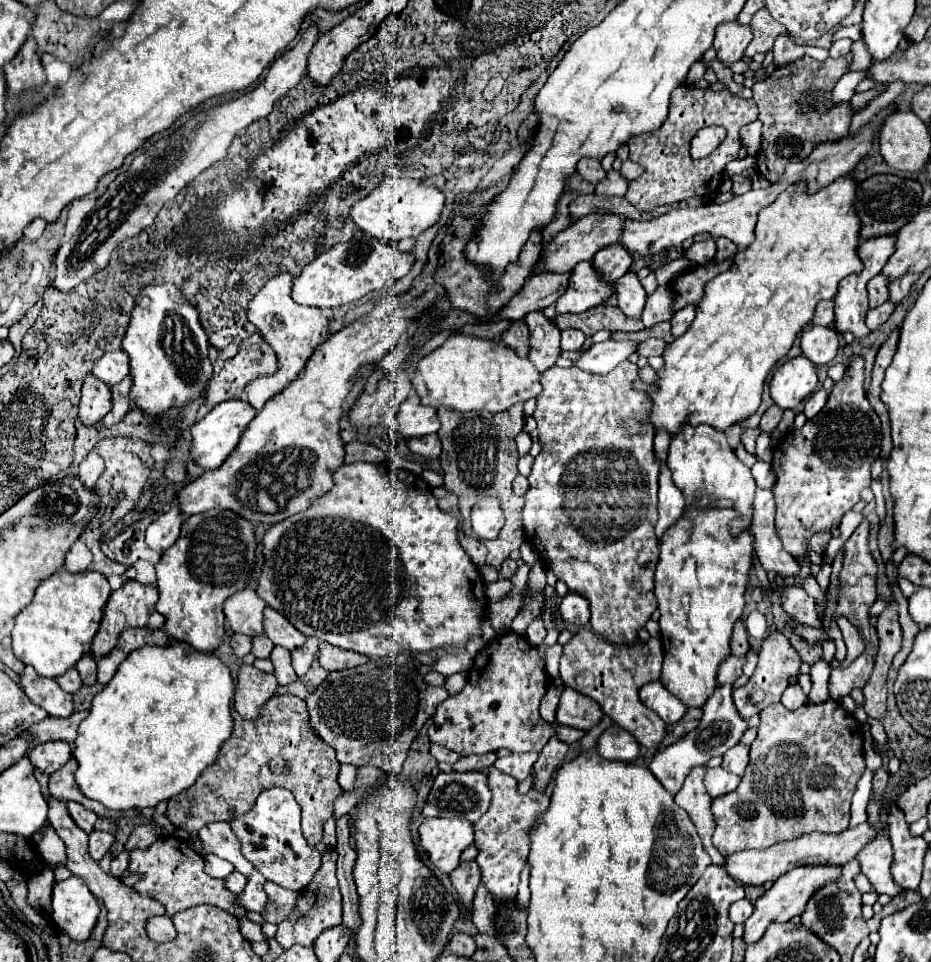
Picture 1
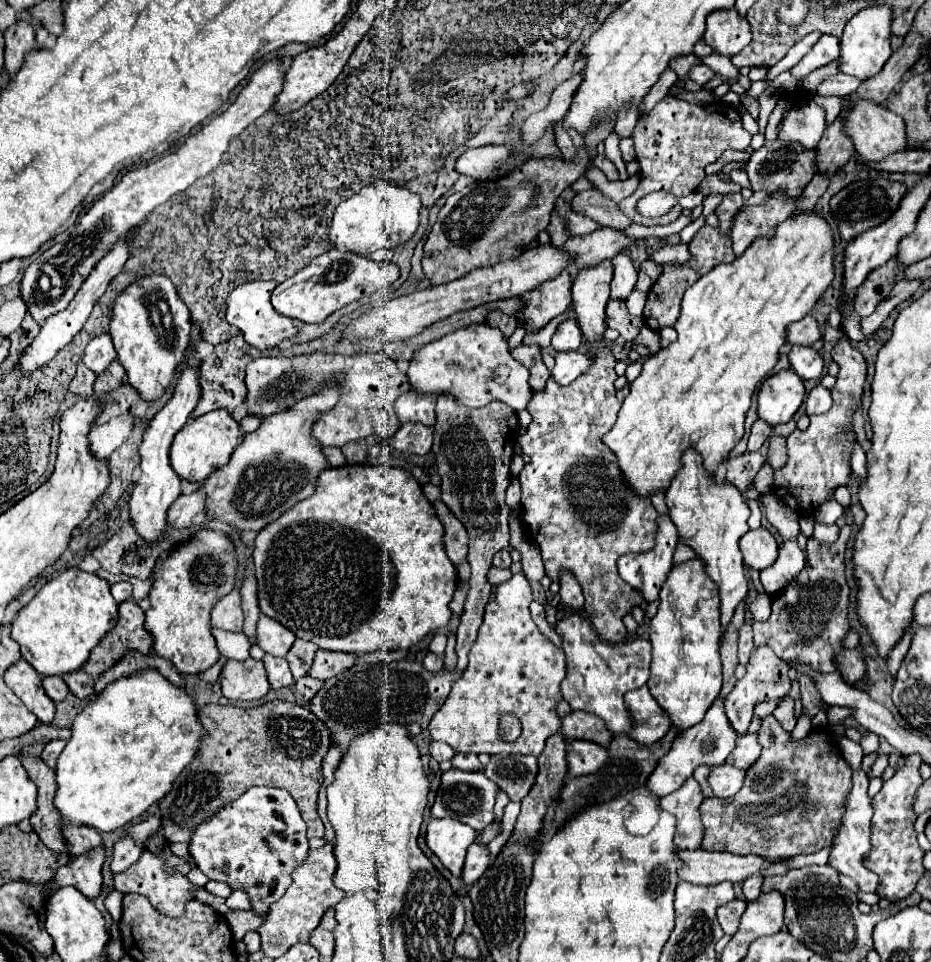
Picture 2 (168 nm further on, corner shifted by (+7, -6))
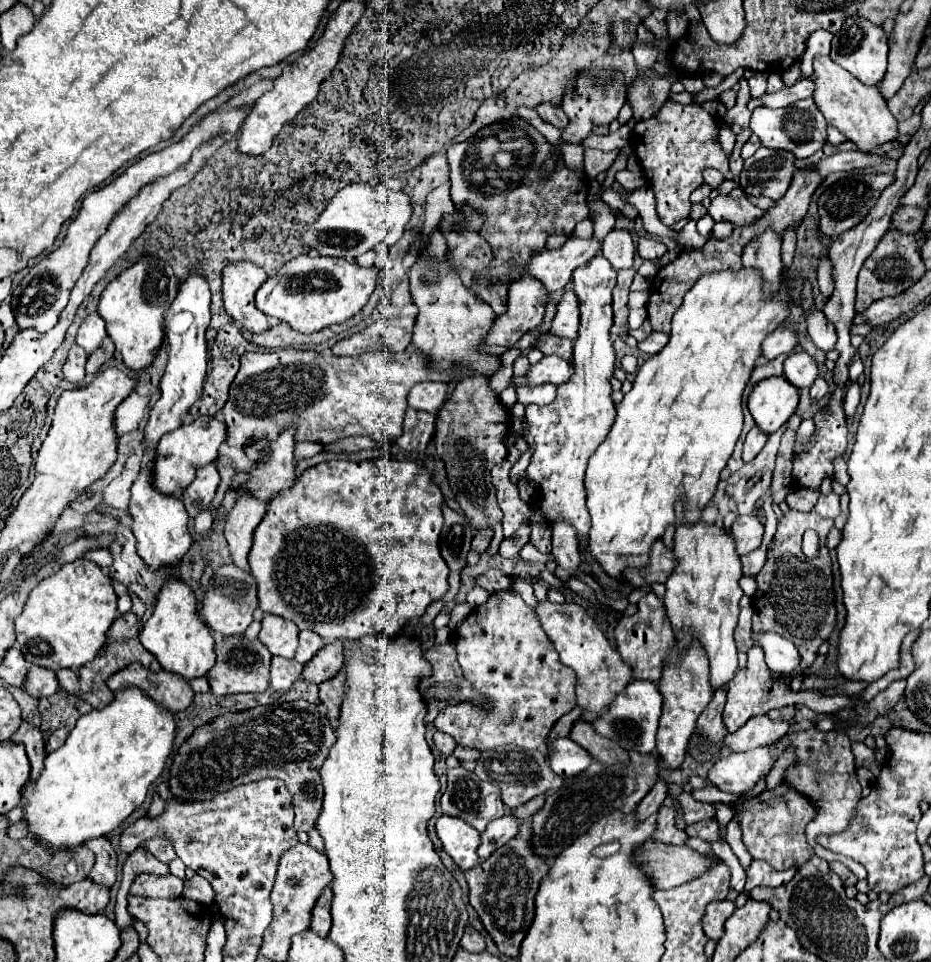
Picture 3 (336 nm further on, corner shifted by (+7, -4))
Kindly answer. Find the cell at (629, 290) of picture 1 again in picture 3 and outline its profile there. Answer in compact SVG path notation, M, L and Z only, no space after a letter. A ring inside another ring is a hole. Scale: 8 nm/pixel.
M615 228L605 236L603 256L611 262L615 270L631 268L633 254L635 254L635 246L633 246L631 234L627 232L627 228Z

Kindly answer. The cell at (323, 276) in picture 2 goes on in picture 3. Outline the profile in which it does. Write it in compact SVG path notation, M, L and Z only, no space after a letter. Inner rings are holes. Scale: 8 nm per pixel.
M303 254L283 264L283 268L267 278L255 294L255 306L267 316L287 322L301 334L313 334L327 326L341 324L355 316L375 290L379 270L375 266L361 268L341 258L325 258Z

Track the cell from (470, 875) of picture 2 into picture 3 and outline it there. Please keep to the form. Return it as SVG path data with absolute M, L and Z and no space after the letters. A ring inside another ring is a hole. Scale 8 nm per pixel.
M505 814L503 818L497 818L493 820L487 830L481 834L481 846L479 846L479 858L481 860L487 860L497 848L501 848L505 842L509 842L511 838L517 836L517 830L521 828L521 822L519 818L511 816L511 814Z

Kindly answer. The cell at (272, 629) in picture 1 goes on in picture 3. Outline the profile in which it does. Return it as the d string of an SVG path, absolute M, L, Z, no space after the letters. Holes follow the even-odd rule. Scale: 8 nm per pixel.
M265 614L259 640L269 648L269 652L283 658L293 658L299 642L299 630L295 622L289 622L275 614Z

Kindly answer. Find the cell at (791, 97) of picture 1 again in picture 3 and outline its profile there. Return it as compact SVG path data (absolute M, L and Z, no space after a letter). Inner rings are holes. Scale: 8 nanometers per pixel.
M761 148L743 162L739 186L749 196L767 196L777 200L787 192L791 184L795 172L793 162L795 156L789 152Z

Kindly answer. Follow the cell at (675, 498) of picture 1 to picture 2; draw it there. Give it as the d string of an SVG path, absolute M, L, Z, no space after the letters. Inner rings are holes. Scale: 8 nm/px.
M661 514L657 516L657 536L655 536L655 546L651 548L651 552L643 552L643 554L625 554L617 560L617 568L623 580L627 580L633 588L637 588L647 602L657 600L661 584L667 578L669 568L673 566L673 552L677 546L677 528L673 528L673 520L669 520L669 514Z

